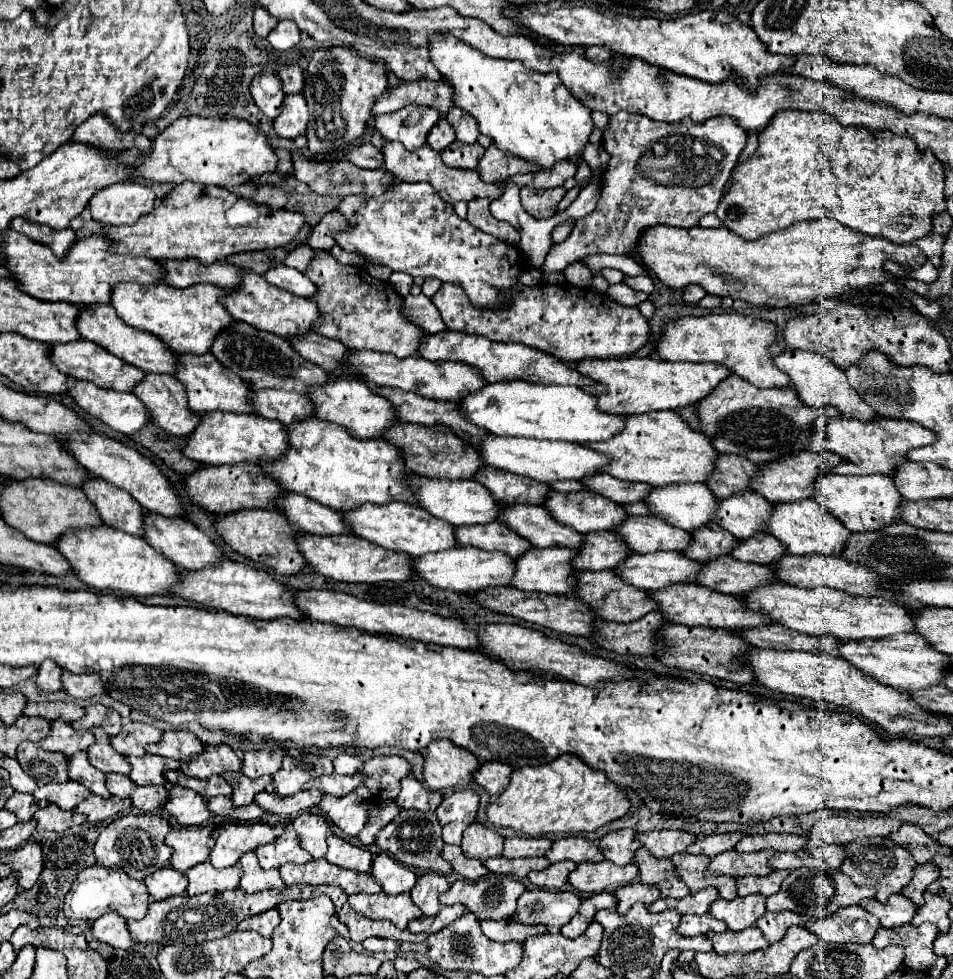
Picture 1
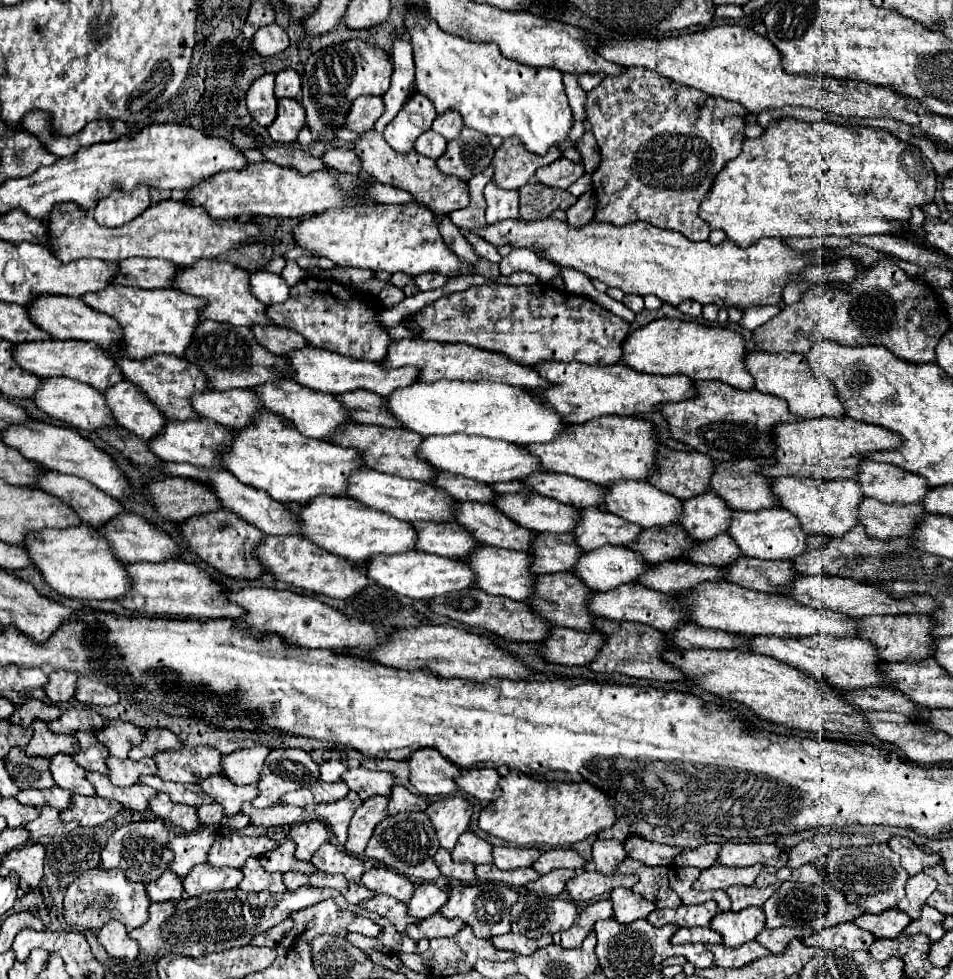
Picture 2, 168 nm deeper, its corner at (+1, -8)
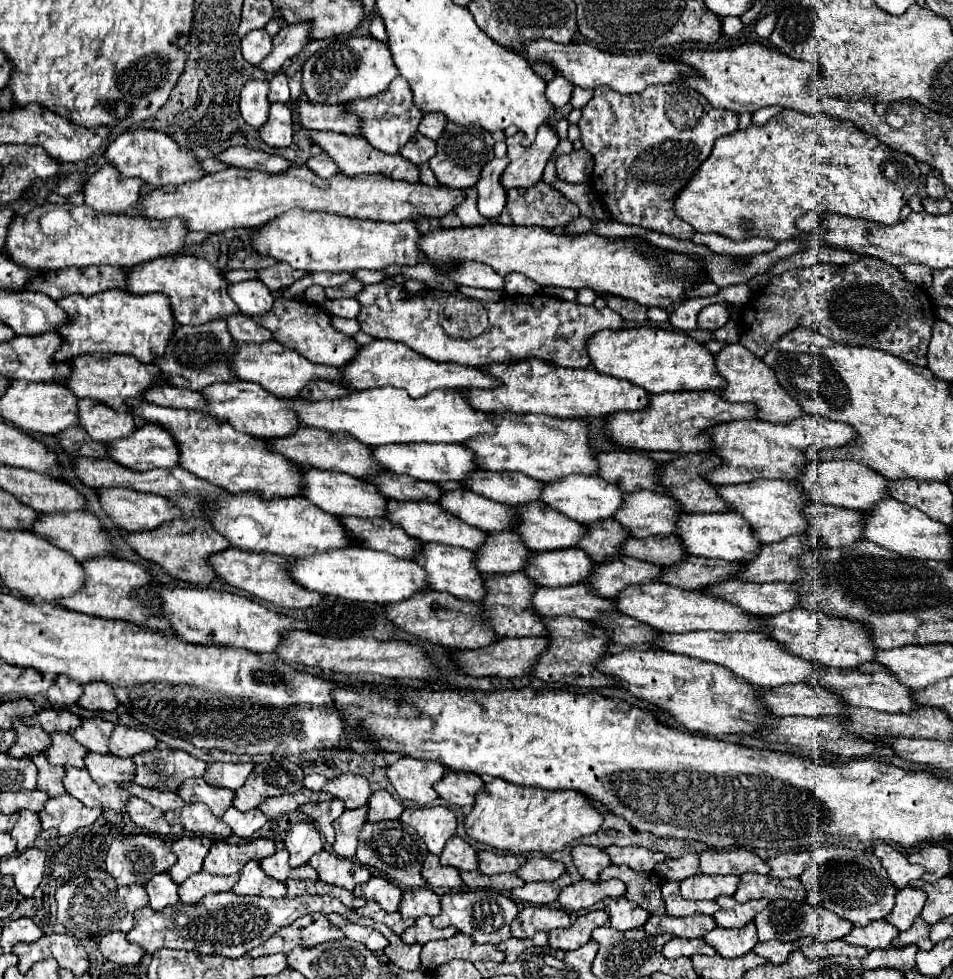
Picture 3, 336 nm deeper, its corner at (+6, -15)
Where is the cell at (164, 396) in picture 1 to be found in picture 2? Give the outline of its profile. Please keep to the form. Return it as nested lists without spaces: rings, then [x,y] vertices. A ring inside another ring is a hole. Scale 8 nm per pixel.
[[[122,380],[104,392],[108,406],[116,416],[116,424],[124,426],[128,432],[152,440],[164,432],[164,424],[168,418],[160,414],[160,408],[130,380]]]

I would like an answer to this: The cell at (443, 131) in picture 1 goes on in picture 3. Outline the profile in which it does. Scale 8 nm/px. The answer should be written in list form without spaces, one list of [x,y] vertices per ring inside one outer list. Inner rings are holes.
[[[419,133],[413,135],[411,141],[407,141],[401,149],[399,149],[399,155],[403,155],[405,159],[409,159],[411,163],[415,165],[421,165],[421,163],[427,163],[433,155],[435,155],[435,143]]]

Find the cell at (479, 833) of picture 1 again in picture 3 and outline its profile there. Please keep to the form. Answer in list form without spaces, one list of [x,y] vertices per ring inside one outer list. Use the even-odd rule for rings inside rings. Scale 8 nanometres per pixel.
[[[453,835],[445,843],[445,849],[439,855],[439,859],[441,859],[441,865],[449,865],[455,869],[463,869],[463,871],[477,871],[479,867],[477,851],[457,835]]]

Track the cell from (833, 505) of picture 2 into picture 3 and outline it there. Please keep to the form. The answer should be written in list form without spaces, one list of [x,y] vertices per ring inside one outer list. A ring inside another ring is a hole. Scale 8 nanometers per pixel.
[[[755,479],[737,485],[717,485],[717,495],[751,525],[755,539],[765,545],[785,539],[787,535],[803,533],[803,527],[807,527],[807,519],[803,519],[801,513],[801,509],[807,505],[807,499],[803,499],[803,491],[795,483]]]

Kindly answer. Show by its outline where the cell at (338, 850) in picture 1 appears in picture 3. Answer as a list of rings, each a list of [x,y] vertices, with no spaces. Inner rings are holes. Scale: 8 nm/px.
[[[319,851],[313,855],[309,865],[319,873],[319,879],[331,885],[339,885],[345,889],[355,889],[361,883],[367,883],[371,879],[371,873],[353,859],[337,857],[329,851]]]

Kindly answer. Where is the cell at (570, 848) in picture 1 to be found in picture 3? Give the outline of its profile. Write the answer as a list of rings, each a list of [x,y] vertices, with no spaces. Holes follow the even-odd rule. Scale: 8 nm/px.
[[[533,857],[519,871],[515,871],[525,883],[529,881],[553,881],[565,873],[565,865],[549,857]]]

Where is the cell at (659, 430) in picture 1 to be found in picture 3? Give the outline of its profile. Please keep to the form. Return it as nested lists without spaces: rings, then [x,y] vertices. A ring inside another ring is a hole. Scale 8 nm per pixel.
[[[511,411],[489,413],[495,421],[493,435],[481,435],[463,441],[475,455],[475,463],[483,471],[517,471],[537,481],[559,479],[563,475],[595,473],[595,457],[589,447],[587,425],[577,419],[555,419],[547,415],[517,415]]]

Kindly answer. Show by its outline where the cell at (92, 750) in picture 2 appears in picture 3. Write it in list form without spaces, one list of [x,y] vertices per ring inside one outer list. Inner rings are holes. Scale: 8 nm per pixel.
[[[53,733],[51,745],[45,751],[45,757],[51,765],[71,765],[71,767],[83,767],[83,755],[87,749],[79,745],[75,739],[71,739],[69,733]]]

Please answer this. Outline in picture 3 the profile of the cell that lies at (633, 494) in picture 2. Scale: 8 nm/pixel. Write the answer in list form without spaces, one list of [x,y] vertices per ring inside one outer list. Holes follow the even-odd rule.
[[[567,475],[567,477],[561,477],[557,481],[549,481],[547,485],[543,485],[541,501],[545,505],[549,505],[551,509],[563,513],[565,517],[585,525],[585,523],[613,517],[613,513],[623,503],[623,495],[625,495],[623,491],[619,491],[615,485],[599,479],[597,475]]]

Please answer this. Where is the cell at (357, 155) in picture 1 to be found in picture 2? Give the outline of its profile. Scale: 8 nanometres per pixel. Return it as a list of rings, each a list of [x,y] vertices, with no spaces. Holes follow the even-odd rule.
[[[332,148],[328,150],[322,160],[330,166],[336,168],[338,172],[358,176],[362,172],[362,160],[356,156],[354,150],[344,150],[344,148]]]

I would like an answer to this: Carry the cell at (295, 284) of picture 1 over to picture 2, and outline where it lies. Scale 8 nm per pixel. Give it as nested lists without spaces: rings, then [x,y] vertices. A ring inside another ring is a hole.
[[[254,272],[250,276],[250,284],[252,284],[252,292],[266,306],[270,306],[270,304],[282,304],[290,296],[290,286],[286,284],[286,280],[280,274]]]

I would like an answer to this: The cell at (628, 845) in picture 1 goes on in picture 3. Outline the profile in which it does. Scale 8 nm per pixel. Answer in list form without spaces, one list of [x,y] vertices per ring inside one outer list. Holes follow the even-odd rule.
[[[577,845],[571,851],[571,859],[573,859],[573,865],[577,867],[579,875],[587,881],[597,881],[599,871],[603,867],[611,865],[611,861],[607,859],[607,853],[603,849],[591,847],[591,845]]]

